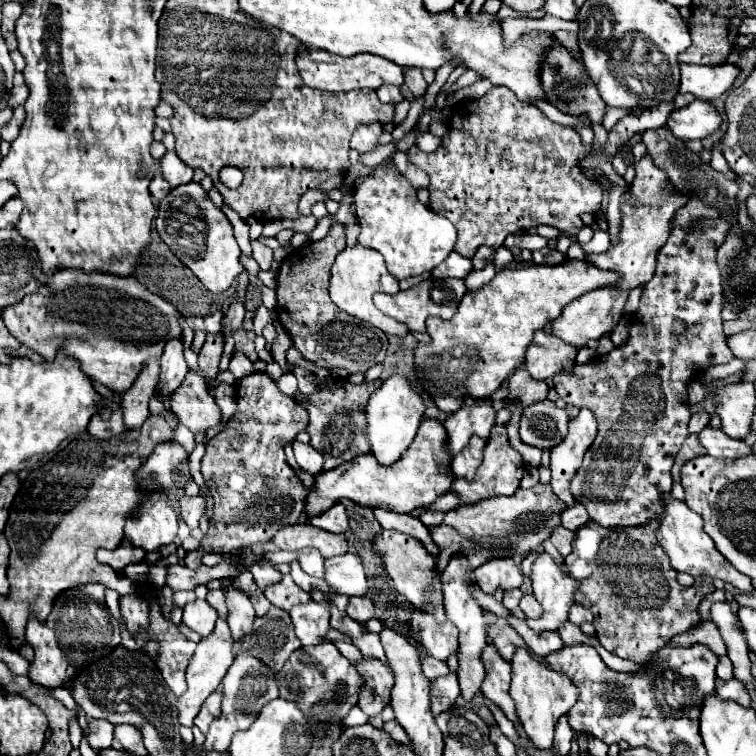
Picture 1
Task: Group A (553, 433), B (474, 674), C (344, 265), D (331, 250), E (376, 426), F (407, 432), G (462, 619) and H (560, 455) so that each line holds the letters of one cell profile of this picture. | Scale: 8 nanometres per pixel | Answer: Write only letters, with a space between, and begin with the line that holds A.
A
B G
C
D
E F
H

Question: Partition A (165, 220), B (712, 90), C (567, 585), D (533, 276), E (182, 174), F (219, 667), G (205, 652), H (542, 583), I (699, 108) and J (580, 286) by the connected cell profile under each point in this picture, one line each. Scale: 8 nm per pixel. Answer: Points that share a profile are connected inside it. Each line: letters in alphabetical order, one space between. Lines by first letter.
A
B
C H
D J
E
F G
I

